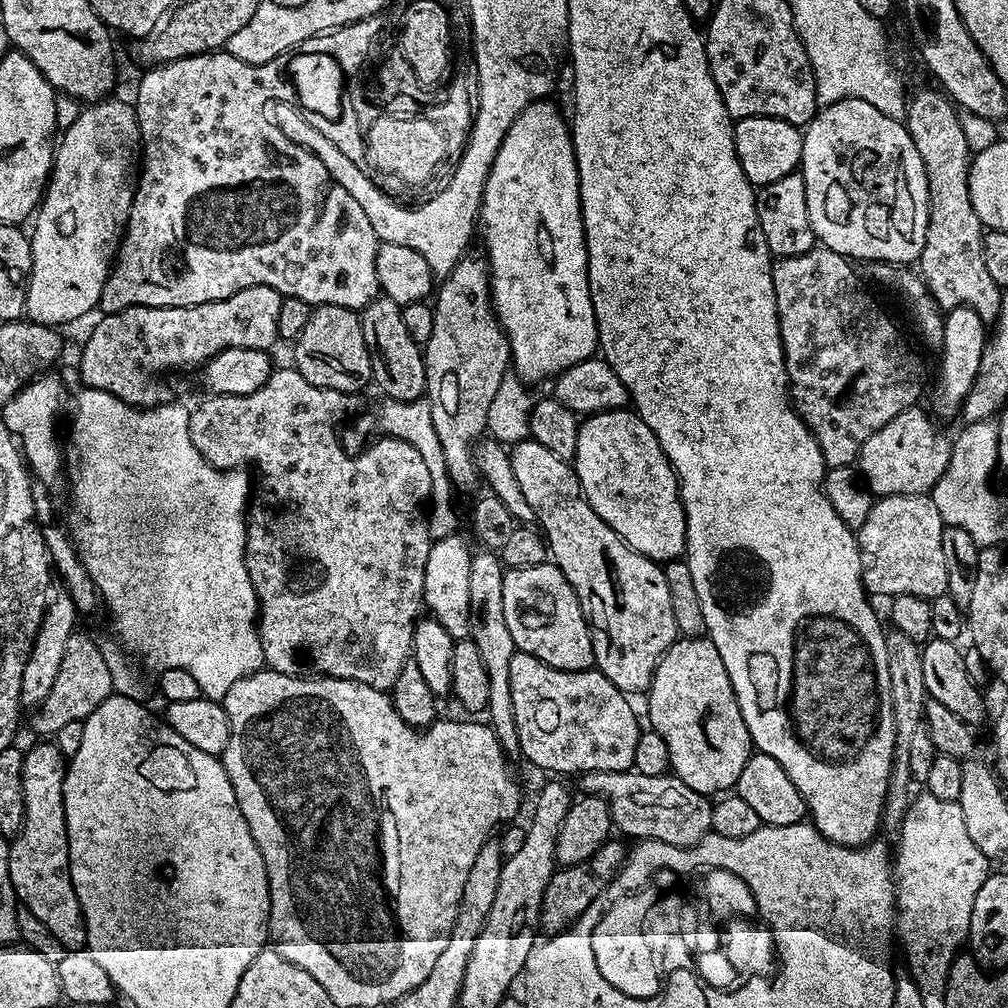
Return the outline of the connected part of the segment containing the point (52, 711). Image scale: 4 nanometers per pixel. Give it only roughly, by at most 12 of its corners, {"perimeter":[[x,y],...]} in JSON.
{"perimeter":[[72,633],[50,694],[31,713],[37,737],[87,720],[113,695],[109,657]]}

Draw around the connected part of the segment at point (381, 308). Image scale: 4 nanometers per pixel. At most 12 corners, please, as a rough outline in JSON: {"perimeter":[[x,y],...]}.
{"perimeter":[[402,306],[359,309],[374,384],[388,400],[426,392],[424,353]]}

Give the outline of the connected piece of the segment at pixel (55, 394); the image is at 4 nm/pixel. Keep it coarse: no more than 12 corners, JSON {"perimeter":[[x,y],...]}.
{"perimeter":[[41,375],[3,405],[31,475],[60,476],[64,388]]}

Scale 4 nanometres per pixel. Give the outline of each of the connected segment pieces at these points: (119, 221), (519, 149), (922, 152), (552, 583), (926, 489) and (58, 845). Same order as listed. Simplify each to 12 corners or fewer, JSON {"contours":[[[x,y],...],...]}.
{"contours":[[[135,107],[59,137],[30,232],[27,319],[99,305],[132,209]],[[532,101],[484,183],[478,236],[525,382],[598,330],[569,121]],[[943,91],[906,100],[928,183],[918,261],[937,308],[992,322],[970,149]],[[555,563],[508,568],[517,649],[567,672],[595,665],[588,619]],[[920,406],[866,438],[873,497],[931,493],[953,441]],[[24,752],[17,901],[62,942],[88,935],[68,865],[66,757]]]}

